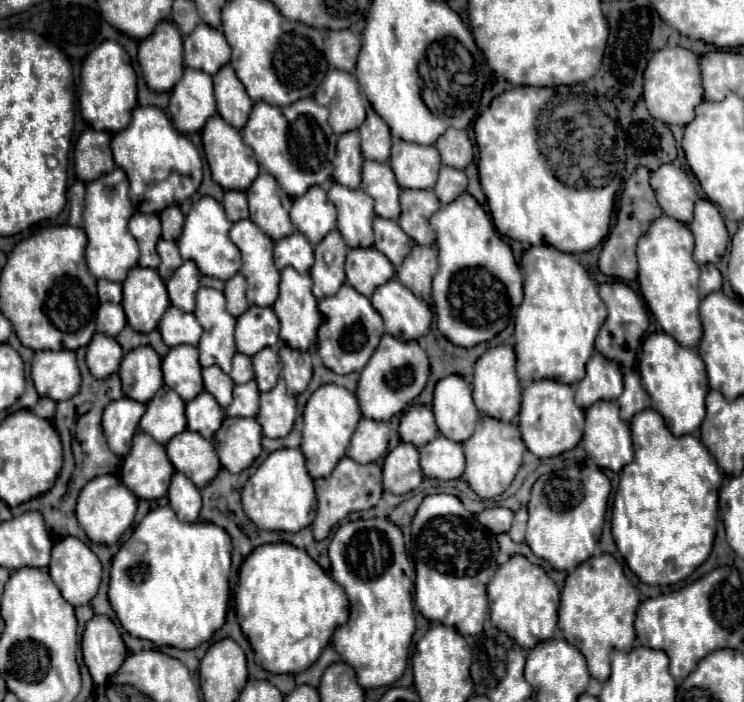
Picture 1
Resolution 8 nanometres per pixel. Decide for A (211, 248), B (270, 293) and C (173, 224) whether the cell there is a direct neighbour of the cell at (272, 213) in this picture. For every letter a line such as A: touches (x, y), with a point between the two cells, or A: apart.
A: apart
B: touches (261, 229)
C: apart

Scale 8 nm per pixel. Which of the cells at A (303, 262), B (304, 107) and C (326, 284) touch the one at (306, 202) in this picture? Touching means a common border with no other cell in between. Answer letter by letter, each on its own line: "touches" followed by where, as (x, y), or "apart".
A: touches (305, 237)
B: touches (306, 190)
C: touches (324, 236)

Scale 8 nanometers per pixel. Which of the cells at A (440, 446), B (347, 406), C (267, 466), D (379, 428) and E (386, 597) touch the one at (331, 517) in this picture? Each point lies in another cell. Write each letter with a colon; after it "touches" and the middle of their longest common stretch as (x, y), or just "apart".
A: apart
B: touches (331, 470)
C: touches (315, 503)
D: touches (359, 462)
E: touches (337, 526)

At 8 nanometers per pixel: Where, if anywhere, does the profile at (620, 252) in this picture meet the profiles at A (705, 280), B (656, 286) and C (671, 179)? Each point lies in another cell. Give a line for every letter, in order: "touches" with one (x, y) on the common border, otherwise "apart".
A: apart
B: touches (637, 242)
C: touches (655, 194)

